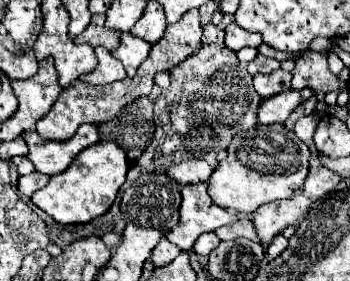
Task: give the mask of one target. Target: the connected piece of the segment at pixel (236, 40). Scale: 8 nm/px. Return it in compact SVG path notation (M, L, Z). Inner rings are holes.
M236 22L228 24L224 32L226 32L226 46L228 46L230 50L234 50L234 52L238 52L238 50L244 48L244 46L254 46L254 48L258 48L258 46L262 44L260 34L246 32L246 30L240 28Z

